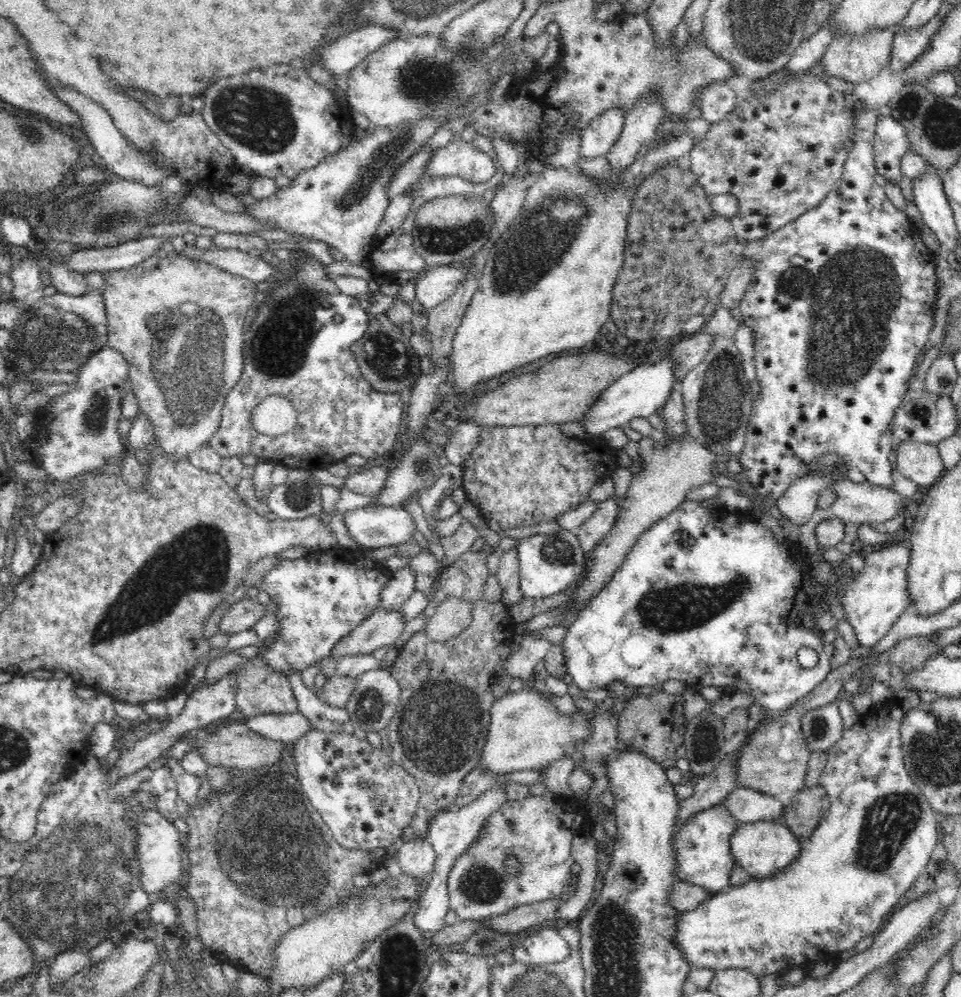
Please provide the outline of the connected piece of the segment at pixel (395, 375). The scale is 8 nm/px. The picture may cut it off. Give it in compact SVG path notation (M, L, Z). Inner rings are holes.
M375 310L370 316L370 324L366 334L352 344L359 369L363 377L378 392L402 392L412 388L420 378L421 361L416 357L414 348L410 345L409 332L394 326L383 310Z

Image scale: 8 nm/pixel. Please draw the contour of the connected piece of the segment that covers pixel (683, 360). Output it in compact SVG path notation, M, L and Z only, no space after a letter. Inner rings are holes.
M704 327L678 339L670 352L670 359L676 363L674 373L678 382L685 378L690 369L698 366L706 358L706 352L712 348L712 344L714 344L712 334Z

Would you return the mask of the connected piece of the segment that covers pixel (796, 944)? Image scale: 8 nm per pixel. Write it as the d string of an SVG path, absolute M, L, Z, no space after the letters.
M891 697L888 701L873 704L865 715L860 716L859 721L854 726L843 729L840 740L828 750L828 763L821 772L818 782L819 786L825 788L831 800L830 808L812 832L812 836L802 844L800 856L796 858L794 864L790 864L784 872L780 872L776 876L764 879L753 878L746 884L730 887L726 891L716 893L706 898L696 908L678 914L674 944L680 947L680 952L684 953L685 960L689 962L692 968L710 968L714 970L744 968L752 972L758 979L762 979L768 974L780 976L787 971L803 966L807 966L807 969L809 969L811 966L820 964L821 961L831 961L832 965L836 966L841 960L838 953L844 950L852 950L861 938L871 934L874 935L878 930L881 930L886 918L892 914L898 900L904 896L904 893L917 881L917 878L926 868L936 846L938 833L940 833L939 824L936 825L936 817L934 817L937 811L930 806L928 799L920 791L920 787L909 775L903 760L900 724L902 724L906 715L907 713L902 709L898 699Z

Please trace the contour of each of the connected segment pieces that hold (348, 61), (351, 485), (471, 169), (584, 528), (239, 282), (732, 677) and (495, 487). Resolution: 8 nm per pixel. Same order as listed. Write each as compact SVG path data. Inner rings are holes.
M369 24L366 28L356 30L346 38L340 38L334 44L330 44L322 54L323 68L339 80L346 79L362 60L370 56L371 52L396 38L399 38L397 30Z
M385 465L372 466L371 469L365 468L363 471L357 471L354 474L348 473L348 478L344 479L344 489L350 492L375 497L380 494L388 480L389 468Z
M462 140L450 142L444 148L436 149L427 162L422 177L458 175L472 182L486 182L496 172L493 159L478 149L476 142Z
M608 498L598 504L598 510L592 517L577 528L575 535L580 541L586 559L597 548L604 536L612 531L619 512L618 498Z
M174 254L154 255L140 262L138 266L122 270L104 271L102 274L104 285L101 289L107 312L107 346L123 354L129 364L130 392L135 394L139 404L139 412L145 414L152 421L155 434L154 443L159 445L165 454L177 456L178 458L187 458L190 453L198 450L200 446L206 445L207 440L215 435L219 427L226 397L232 388L238 384L242 376L244 368L244 322L246 322L250 306L260 296L256 291L256 283L242 276L234 276L208 262L192 260Z
M686 501L680 508L666 516L664 520L658 520L648 528L648 532L640 535L632 552L628 552L624 564L616 570L612 578L602 587L602 590L595 594L584 606L582 612L578 614L578 619L568 628L568 632L563 639L562 649L564 649L564 662L569 682L573 682L582 691L594 690L595 688L605 689L612 681L622 681L628 688L640 686L662 685L666 680L682 680L687 685L699 689L704 686L714 686L723 693L729 689L736 689L742 694L751 694L753 704L763 706L771 713L784 712L792 705L796 704L804 696L808 696L824 679L831 673L832 665L830 656L824 653L823 634L816 628L816 614L830 612L830 606L826 603L826 594L835 596L838 601L844 596L846 588L856 580L856 576L862 572L865 564L865 553L858 554L856 550L848 550L848 558L842 564L833 565L834 574L837 578L835 589L822 589L812 574L810 573L810 563L803 556L798 543L785 540L780 542L758 518L753 518L747 513L732 513L723 506L714 507L709 511L704 510L700 503ZM800 648L813 648L818 653L818 661L815 667L803 668L796 659L796 652Z
M559 424L483 427L476 448L461 468L464 474L462 486L468 499L489 528L498 534L502 530L556 521L565 512L575 511L589 500L596 484L619 469L615 449L601 436L593 439L568 437L562 433Z

